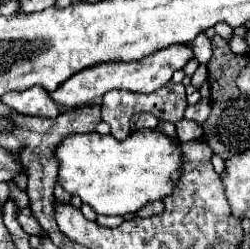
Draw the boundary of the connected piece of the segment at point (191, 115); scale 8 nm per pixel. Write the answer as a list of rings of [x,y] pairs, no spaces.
[[[196,103],[196,105],[188,105],[184,119],[190,119],[198,125],[204,123],[204,119],[210,115],[210,103]]]

